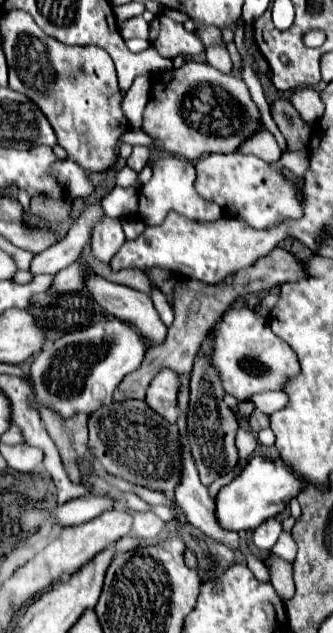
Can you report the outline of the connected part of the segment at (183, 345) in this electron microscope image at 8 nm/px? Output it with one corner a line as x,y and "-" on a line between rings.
273,248
267,256
259,258
253,266
249,266
247,270
239,270
231,276
227,276
227,280
219,282
219,284
203,284
199,280
179,280
177,286
173,288
173,310
175,310
175,322
169,328
167,340
163,344
159,344
159,348
151,348
141,366
127,374
125,380
117,386
113,400
121,402
121,400
143,400
145,398
145,390
149,386
149,382
153,380
153,376
161,370
161,368
171,368
173,372
191,372
193,368
193,352
197,356
201,342
205,340
209,328
215,324
215,320
229,308
229,304
233,304
239,296
247,296
247,294
257,294
257,292
265,292
271,290
275,286
281,286
285,282
295,282
295,280
305,280
309,274
303,268
303,260
297,258
293,252
283,250
283,248

